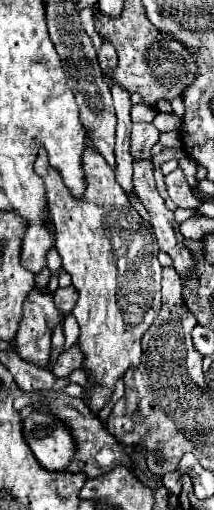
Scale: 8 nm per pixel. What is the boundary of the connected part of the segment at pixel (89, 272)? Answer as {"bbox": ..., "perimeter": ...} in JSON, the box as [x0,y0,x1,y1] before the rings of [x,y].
{"bbox":[35,148,163,414],"perimeter":[[[89,148],[85,150],[83,166],[87,176],[87,190],[83,200],[71,198],[57,170],[49,166],[45,158],[45,150],[39,150],[35,172],[43,178],[43,184],[47,190],[49,214],[51,214],[51,222],[57,238],[55,248],[63,260],[63,270],[71,274],[73,286],[79,292],[79,300],[71,314],[77,318],[81,328],[81,334],[77,340],[77,346],[83,352],[81,370],[87,374],[87,380],[91,384],[91,388],[85,394],[85,404],[89,406],[93,414],[97,414],[111,400],[117,380],[123,378],[129,368],[137,368],[141,362],[141,338],[161,310],[163,268],[157,260],[159,246],[157,246],[155,234],[151,228],[145,226],[145,220],[139,216],[139,212],[133,208],[123,188],[117,184],[113,168],[95,150],[89,150]]]}

